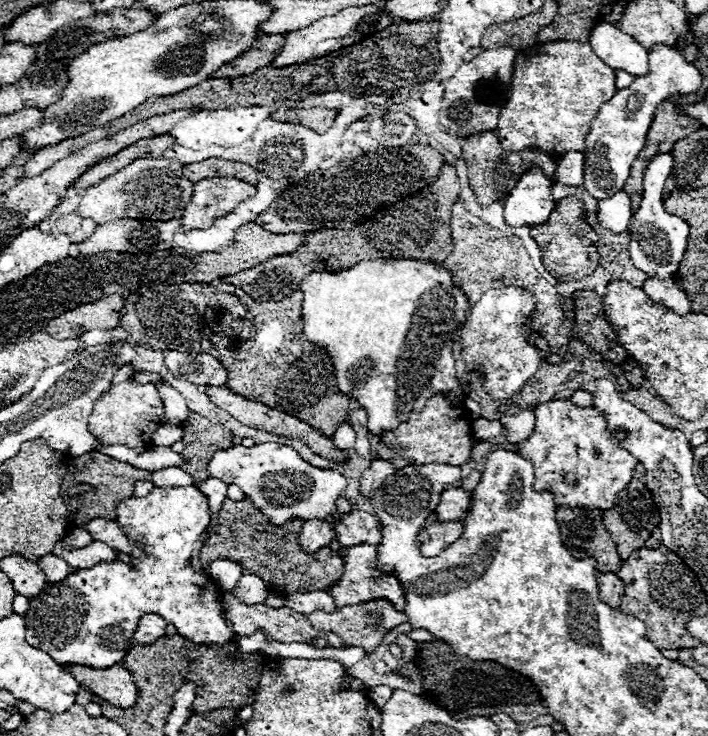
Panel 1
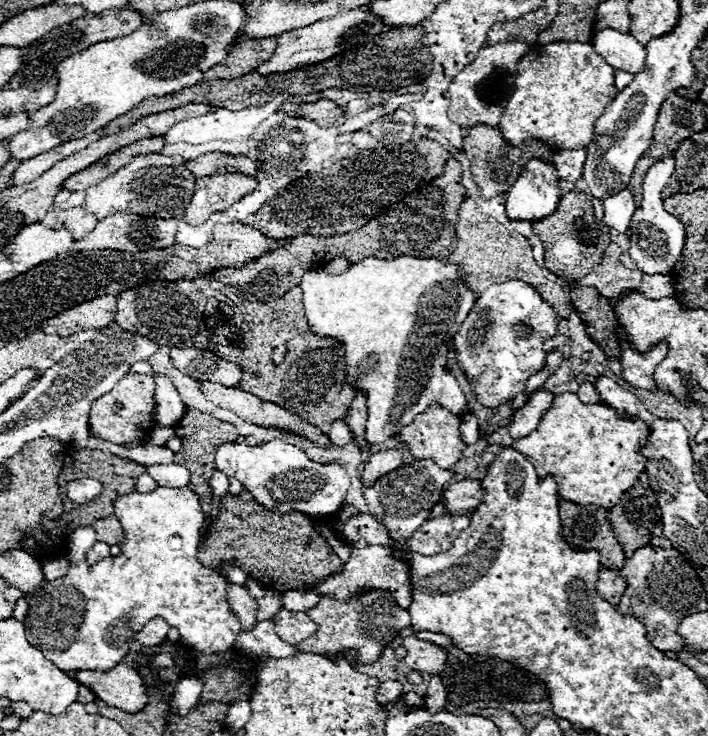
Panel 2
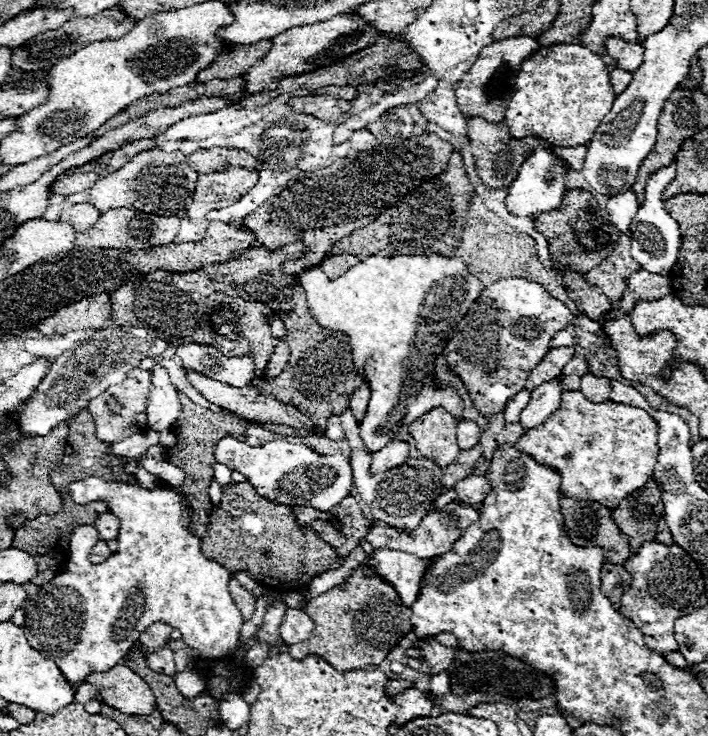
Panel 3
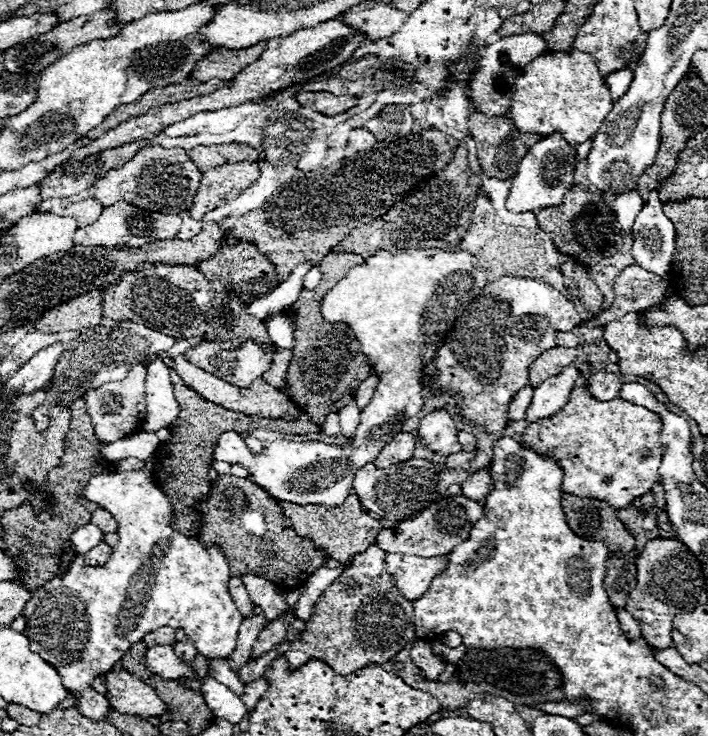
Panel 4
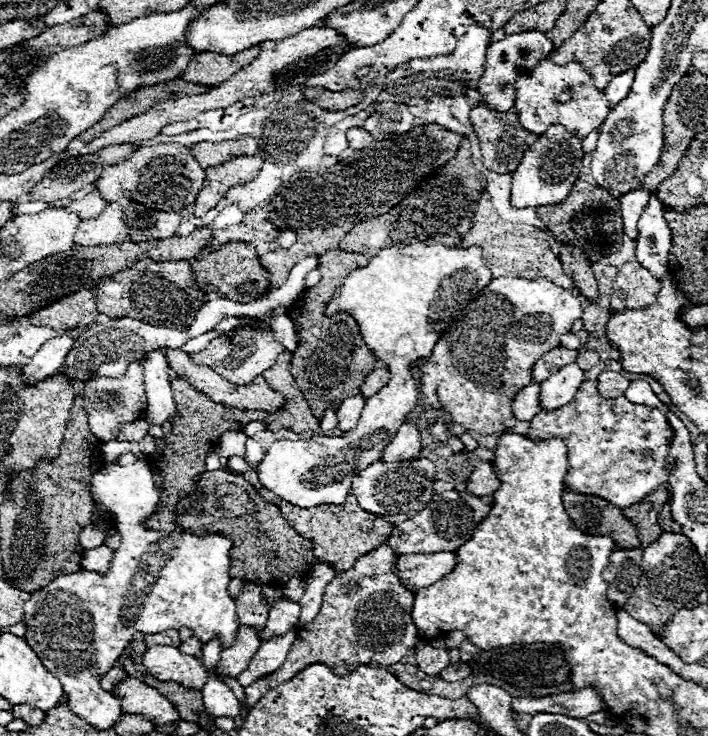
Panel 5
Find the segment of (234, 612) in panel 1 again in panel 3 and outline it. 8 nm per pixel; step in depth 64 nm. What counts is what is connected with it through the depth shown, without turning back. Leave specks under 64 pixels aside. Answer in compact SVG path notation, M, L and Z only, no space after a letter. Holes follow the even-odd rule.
M230 582L230 594L232 594L232 600L234 600L234 604L238 606L238 610L242 612L242 618L244 620L248 620L250 616L252 616L252 612L254 612L254 598L252 598L252 594L240 584L240 582ZM288 608L284 614L284 620L280 624L280 636L286 644L296 644L306 640L314 630L314 622L308 618L306 612Z

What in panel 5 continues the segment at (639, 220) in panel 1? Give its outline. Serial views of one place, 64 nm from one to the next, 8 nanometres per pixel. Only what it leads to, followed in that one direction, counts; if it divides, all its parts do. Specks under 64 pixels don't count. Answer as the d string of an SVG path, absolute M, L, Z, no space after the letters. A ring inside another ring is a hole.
M652 194L648 208L640 216L640 236L636 240L636 260L648 268L654 276L664 276L668 272L668 252L672 246L670 226L664 220L664 206Z

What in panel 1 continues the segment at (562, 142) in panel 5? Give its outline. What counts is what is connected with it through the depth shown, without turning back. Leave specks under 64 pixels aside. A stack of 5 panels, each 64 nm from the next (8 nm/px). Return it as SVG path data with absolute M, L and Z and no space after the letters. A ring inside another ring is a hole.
M538 166L528 168L516 182L516 188L512 188L508 198L504 200L506 224L510 226L544 224L544 220L548 220L556 206L552 186L554 180L546 178L542 168Z

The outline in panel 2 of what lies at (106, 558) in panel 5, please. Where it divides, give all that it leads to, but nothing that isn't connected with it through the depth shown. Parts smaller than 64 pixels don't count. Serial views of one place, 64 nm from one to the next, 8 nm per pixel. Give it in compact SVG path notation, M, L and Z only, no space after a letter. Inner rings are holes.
M96 542L88 552L88 564L96 564L108 556L110 556L110 546L106 542Z

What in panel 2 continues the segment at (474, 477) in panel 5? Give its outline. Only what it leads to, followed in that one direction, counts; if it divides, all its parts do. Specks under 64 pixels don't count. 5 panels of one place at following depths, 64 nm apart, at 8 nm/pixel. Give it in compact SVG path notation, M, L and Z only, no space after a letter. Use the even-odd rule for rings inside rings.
M460 480L446 488L444 504L446 512L468 512L484 498L484 486L480 480Z

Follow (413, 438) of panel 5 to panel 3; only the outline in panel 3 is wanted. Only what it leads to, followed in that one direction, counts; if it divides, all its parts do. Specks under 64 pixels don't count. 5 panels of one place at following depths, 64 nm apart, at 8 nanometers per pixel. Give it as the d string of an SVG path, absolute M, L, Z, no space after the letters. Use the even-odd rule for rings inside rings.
M392 440L372 456L372 472L386 472L396 464L404 464L408 452L410 452L410 444L406 440Z

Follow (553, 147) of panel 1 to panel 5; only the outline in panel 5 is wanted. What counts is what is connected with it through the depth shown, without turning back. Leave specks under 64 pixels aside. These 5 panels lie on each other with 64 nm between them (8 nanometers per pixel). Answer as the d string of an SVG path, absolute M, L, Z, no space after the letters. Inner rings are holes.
M546 58L536 68L518 76L514 110L520 112L520 120L522 120L524 128L528 128L530 132L544 134L550 124L564 124L564 128L572 128L572 130L580 132L580 138L586 138L594 128L598 128L606 120L610 106L608 106L606 96L602 92L598 92L598 88L594 86L594 80L578 62L572 62L566 66L556 66L556 64L550 64L550 60ZM564 88L574 90L572 100L566 104L558 104L556 96Z

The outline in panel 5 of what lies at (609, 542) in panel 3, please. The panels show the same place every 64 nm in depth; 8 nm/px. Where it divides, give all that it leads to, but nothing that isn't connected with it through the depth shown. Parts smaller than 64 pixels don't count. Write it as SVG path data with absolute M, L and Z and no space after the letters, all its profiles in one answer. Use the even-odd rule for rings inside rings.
M566 488L562 492L562 502L570 520L574 520L582 532L612 532L618 548L638 548L642 544L638 538L638 526L624 518L622 510L612 506L608 500L592 494L578 494Z

